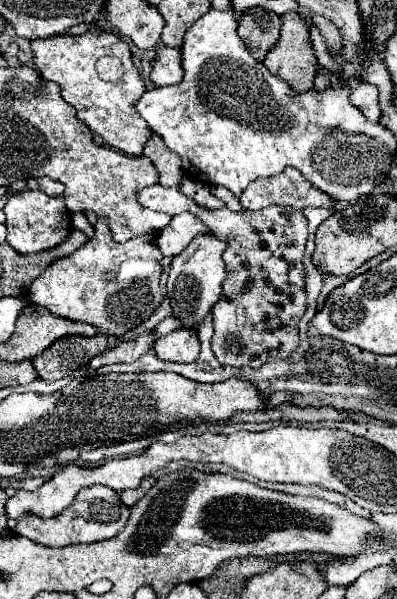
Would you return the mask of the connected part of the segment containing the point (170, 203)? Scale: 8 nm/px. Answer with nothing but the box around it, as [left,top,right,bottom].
[137,184,307,368]

